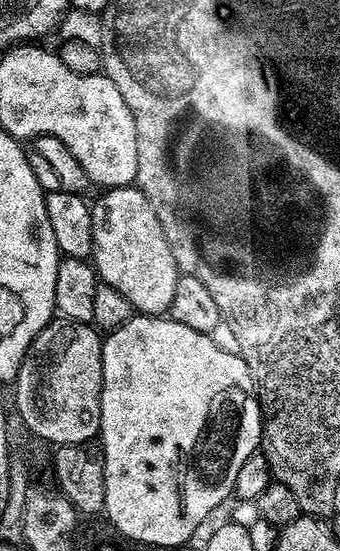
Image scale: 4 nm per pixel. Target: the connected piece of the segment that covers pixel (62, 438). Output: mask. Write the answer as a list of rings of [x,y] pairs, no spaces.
[[[54,318],[41,332],[39,348],[49,355],[53,363],[53,373],[49,376],[49,400],[53,403],[50,412],[29,412],[25,416],[25,424],[41,440],[46,440],[52,446],[63,444],[87,444],[101,430],[101,387],[103,386],[103,358],[101,345],[103,336],[92,323],[84,324],[64,318]]]

